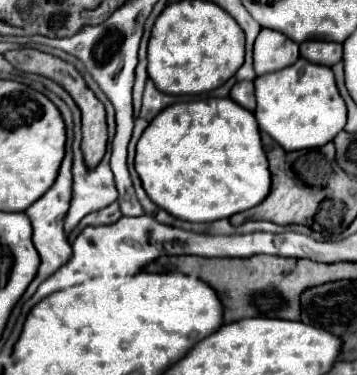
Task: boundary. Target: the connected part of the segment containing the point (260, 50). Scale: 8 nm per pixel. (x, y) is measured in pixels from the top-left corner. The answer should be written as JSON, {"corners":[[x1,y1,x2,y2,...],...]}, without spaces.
{"corners":[[263,28,259,32,253,48,253,68,257,76,275,72,279,68,287,68,297,58,299,58,299,46,293,40,269,28]]}

